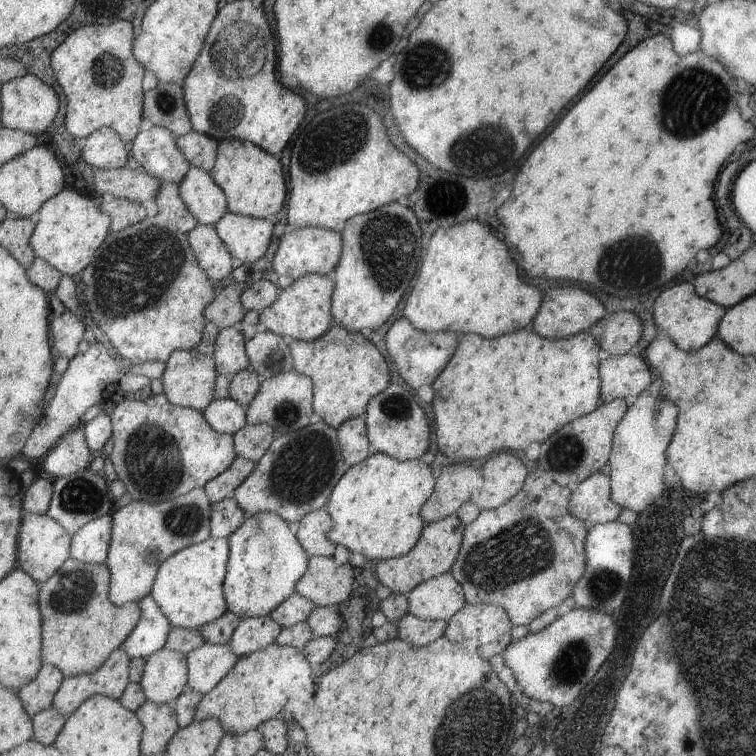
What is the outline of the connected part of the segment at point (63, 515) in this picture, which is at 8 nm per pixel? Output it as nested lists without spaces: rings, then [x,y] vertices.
[[[89,468],[57,477],[52,483],[52,497],[46,515],[55,519],[57,524],[69,536],[75,534],[81,526],[94,518],[106,515],[113,503],[113,498],[108,491],[108,482],[100,472],[93,474]]]

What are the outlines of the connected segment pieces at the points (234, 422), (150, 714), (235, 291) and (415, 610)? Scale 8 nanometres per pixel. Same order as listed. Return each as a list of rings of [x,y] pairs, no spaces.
[[[231,397],[215,399],[201,411],[207,424],[218,433],[232,435],[245,423],[245,408]]]
[[[146,700],[134,713],[142,726],[140,753],[163,753],[167,742],[179,728],[172,704]]]
[[[233,283],[215,293],[213,300],[203,309],[205,322],[213,323],[219,330],[237,327],[246,311],[240,303],[240,294],[246,287],[245,283]]]
[[[447,571],[414,586],[404,597],[415,618],[447,622],[467,602],[461,585]]]

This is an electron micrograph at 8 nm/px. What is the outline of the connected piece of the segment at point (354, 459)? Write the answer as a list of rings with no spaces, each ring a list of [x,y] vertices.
[[[364,415],[348,418],[336,428],[336,437],[340,446],[342,459],[350,467],[367,457],[366,428]]]

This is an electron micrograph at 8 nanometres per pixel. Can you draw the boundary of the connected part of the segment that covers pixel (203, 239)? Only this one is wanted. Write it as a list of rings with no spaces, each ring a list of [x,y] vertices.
[[[197,224],[186,235],[197,264],[211,282],[229,276],[232,256],[219,240],[214,225]]]

